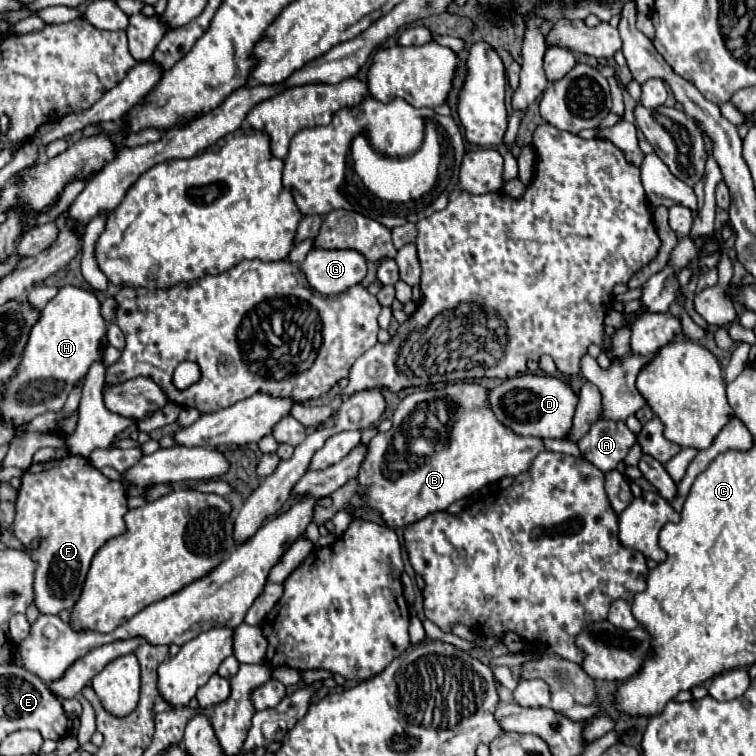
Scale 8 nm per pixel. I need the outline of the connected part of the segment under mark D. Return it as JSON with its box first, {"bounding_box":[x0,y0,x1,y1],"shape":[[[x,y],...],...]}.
{"bounding_box":[489,373,577,439],"shape":[[[525,373],[515,379],[507,379],[489,393],[495,415],[499,417],[499,421],[503,421],[503,425],[515,429],[515,433],[541,439],[569,439],[577,395],[565,381],[549,375]]]}

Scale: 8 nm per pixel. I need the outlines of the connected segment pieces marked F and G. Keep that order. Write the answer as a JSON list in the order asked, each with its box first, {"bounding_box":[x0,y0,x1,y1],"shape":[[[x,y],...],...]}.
[{"bounding_box":[11,457,127,615],"shape":[[[71,457],[53,459],[47,463],[31,465],[23,479],[17,493],[17,511],[15,521],[11,525],[15,537],[21,543],[29,543],[35,537],[41,537],[39,547],[33,551],[37,561],[35,571],[35,605],[43,615],[59,615],[63,609],[73,609],[79,601],[85,575],[89,571],[91,559],[95,553],[113,537],[119,537],[127,531],[123,515],[127,513],[127,497],[123,485],[119,481],[109,481],[103,477],[85,457]]]},{"bounding_box":[301,247,367,295],"shape":[[[315,247],[301,263],[309,285],[323,295],[337,295],[367,275],[367,259],[355,249]]]}]

